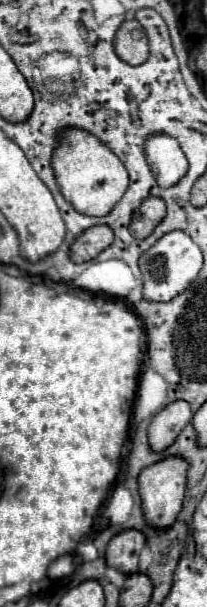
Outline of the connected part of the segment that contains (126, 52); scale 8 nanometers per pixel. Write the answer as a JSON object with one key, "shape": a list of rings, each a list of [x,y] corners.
{"shape":[[[127,19],[121,23],[113,45],[115,45],[115,53],[125,63],[131,63],[131,65],[141,65],[149,57],[147,35],[137,19]]]}

